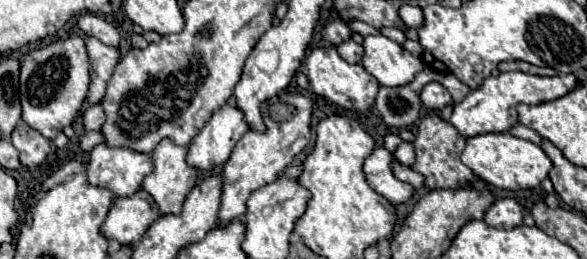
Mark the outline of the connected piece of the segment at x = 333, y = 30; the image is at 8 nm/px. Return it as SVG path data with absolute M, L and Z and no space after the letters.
M343 19L329 21L321 29L321 39L327 41L327 43L331 43L331 45L339 45L339 43L343 43L349 37L351 37L351 29L349 29L349 25Z

